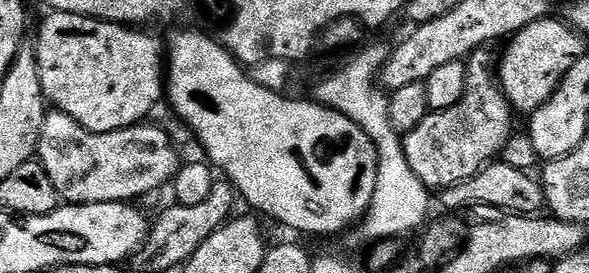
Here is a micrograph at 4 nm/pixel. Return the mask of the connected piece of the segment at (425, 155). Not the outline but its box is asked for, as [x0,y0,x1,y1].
[402,47,516,191]

